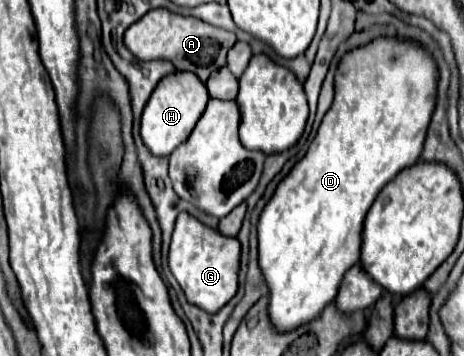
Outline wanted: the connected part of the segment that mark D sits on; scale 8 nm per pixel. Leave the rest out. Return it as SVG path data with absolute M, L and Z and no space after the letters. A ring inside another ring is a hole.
M379 37L373 43L365 43L361 47L351 49L349 53L345 53L339 61L337 73L335 73L335 101L331 105L331 109L325 113L319 131L315 135L315 139L311 141L305 157L301 161L297 161L293 165L293 169L281 179L281 183L277 185L271 201L265 205L261 219L259 219L259 267L263 269L267 287L269 287L269 317L275 325L277 331L291 331L303 323L309 323L311 319L315 319L325 305L329 305L335 297L337 297L337 289L339 283L345 275L345 271L349 267L353 267L359 261L359 251L361 251L361 233L363 233L363 221L365 215L369 211L369 207L373 205L377 193L397 175L397 171L417 163L417 159L421 157L423 151L423 143L427 137L427 127L435 109L435 99L437 99L437 81L439 81L439 69L437 63L433 59L433 55L419 43L419 41L409 41L409 39L397 39L397 37Z

